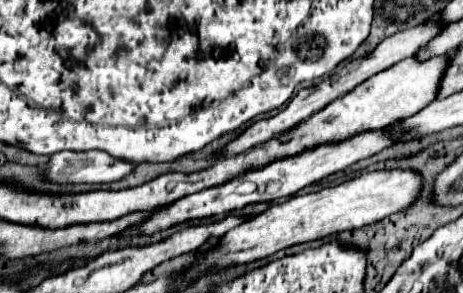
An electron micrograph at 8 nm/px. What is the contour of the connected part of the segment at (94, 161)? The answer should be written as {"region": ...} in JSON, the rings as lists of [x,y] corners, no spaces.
{"region":[[[94,149],[54,153],[44,173],[56,183],[112,183],[124,179],[134,169],[134,163]]]}

